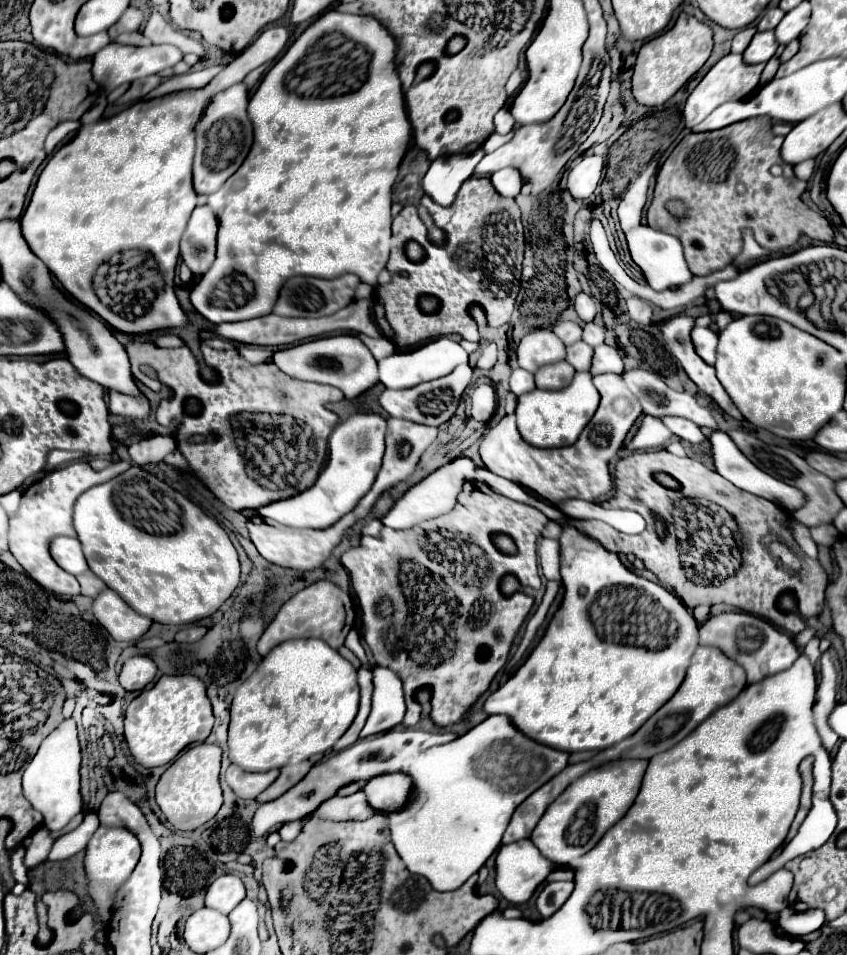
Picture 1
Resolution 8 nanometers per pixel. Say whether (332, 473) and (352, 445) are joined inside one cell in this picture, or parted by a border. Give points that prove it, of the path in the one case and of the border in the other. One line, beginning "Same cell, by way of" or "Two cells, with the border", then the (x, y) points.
Same cell, by way of (345, 473)

